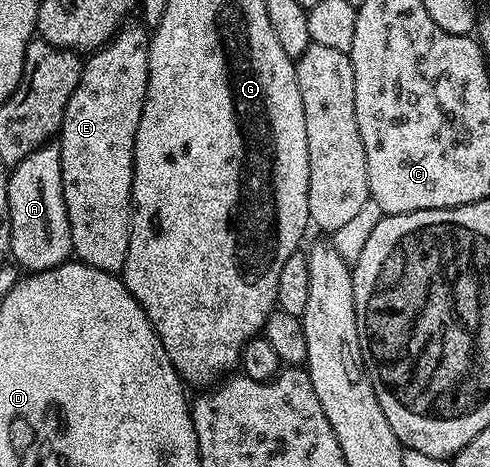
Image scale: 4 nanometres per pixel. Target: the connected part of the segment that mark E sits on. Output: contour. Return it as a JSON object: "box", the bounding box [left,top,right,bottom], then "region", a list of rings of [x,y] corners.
{"box":[56,23,150,274],"region":[[[123,23],[110,43],[103,44],[98,51],[85,57],[80,82],[76,90],[72,90],[72,98],[68,98],[68,106],[62,119],[62,130],[56,137],[60,150],[64,206],[68,214],[68,226],[74,247],[73,255],[81,263],[96,266],[96,270],[115,274],[121,273],[128,258],[134,147],[136,130],[140,126],[140,114],[144,110],[144,98],[148,90],[150,57],[150,36],[147,29],[141,23],[130,23]]]}

